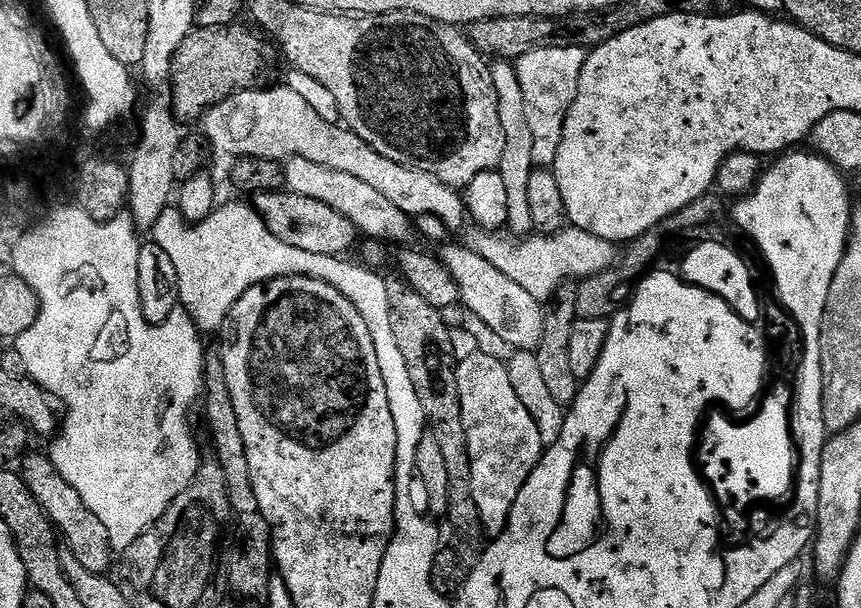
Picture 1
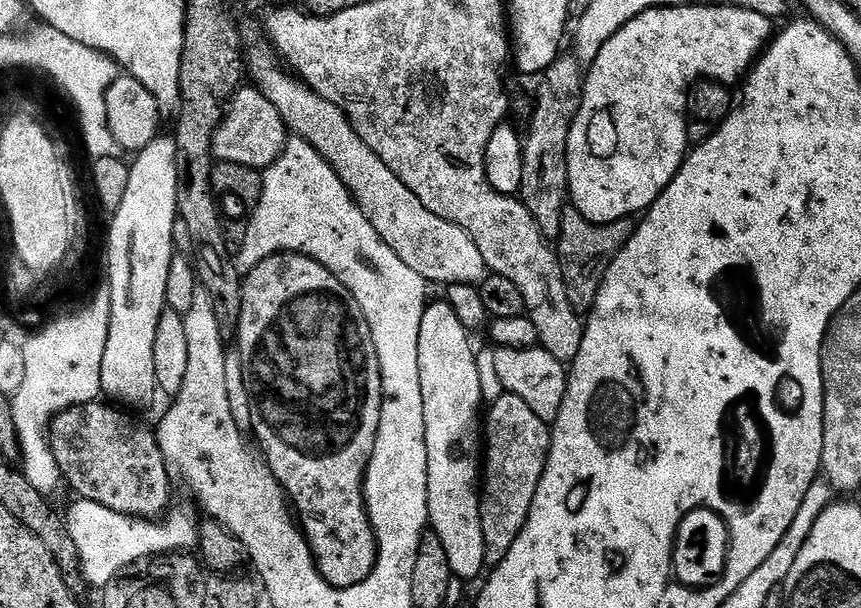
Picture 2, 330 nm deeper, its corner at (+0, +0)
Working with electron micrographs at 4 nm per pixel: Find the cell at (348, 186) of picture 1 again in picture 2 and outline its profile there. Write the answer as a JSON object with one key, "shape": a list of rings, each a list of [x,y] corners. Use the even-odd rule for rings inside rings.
{"shape":[[[255,86],[241,87],[228,101],[212,136],[211,155],[226,164],[241,164],[257,170],[270,167],[280,157],[286,143],[284,119],[274,110],[274,106]],[[217,156],[217,157],[216,157]]]}

